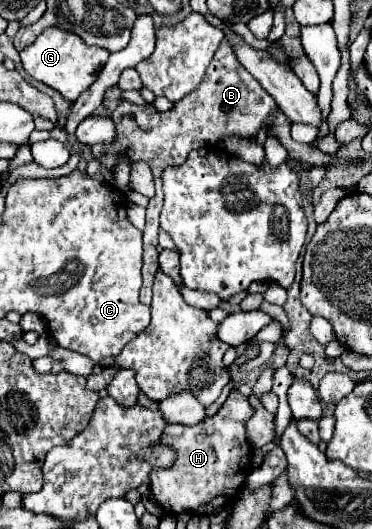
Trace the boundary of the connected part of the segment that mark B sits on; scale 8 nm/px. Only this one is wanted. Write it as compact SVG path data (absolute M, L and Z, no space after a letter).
M222 39L214 61L210 63L210 69L206 71L206 81L196 89L196 93L190 93L190 97L184 97L178 101L170 111L160 113L152 105L134 105L128 101L120 101L112 113L112 121L116 125L116 137L108 145L92 145L92 157L104 165L106 169L114 169L120 163L134 165L136 161L146 161L154 173L156 183L156 195L149 200L146 208L146 225L144 227L144 267L142 267L142 289L140 289L140 301L150 305L152 299L152 281L154 273L158 269L158 227L160 227L160 211L164 205L164 193L162 193L162 171L172 165L182 165L188 159L188 153L194 149L202 149L208 143L216 143L222 137L240 135L240 137L256 137L264 123L274 117L274 123L266 125L266 135L276 137L280 145L288 151L288 157L300 163L306 163L310 167L332 167L336 165L338 155L322 153L320 149L298 143L290 137L290 121L288 117L278 109L276 101L258 85L258 81L244 69L244 65L238 61L234 53L234 45L230 39Z

